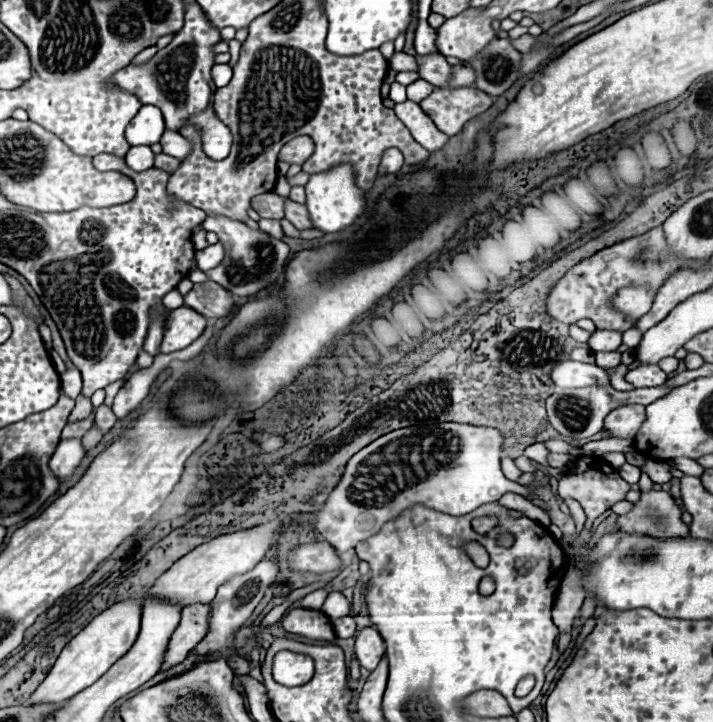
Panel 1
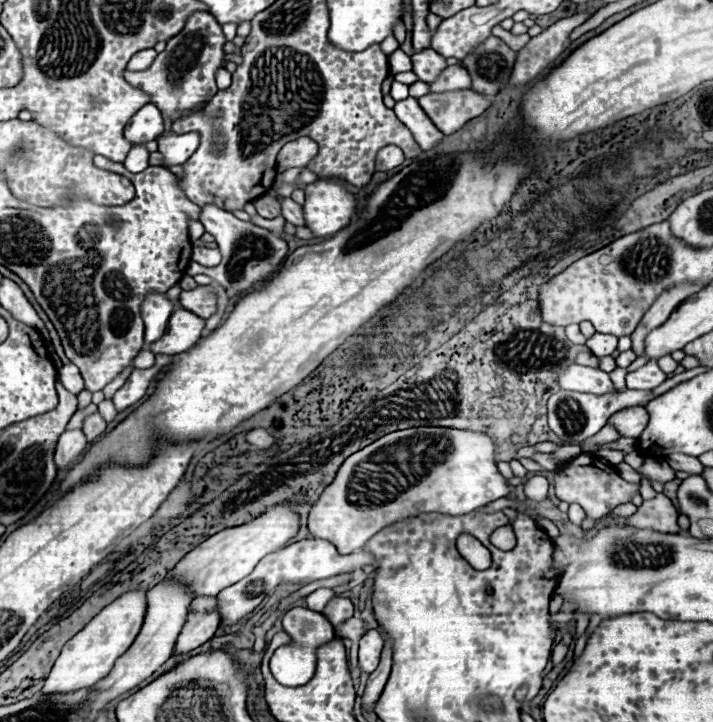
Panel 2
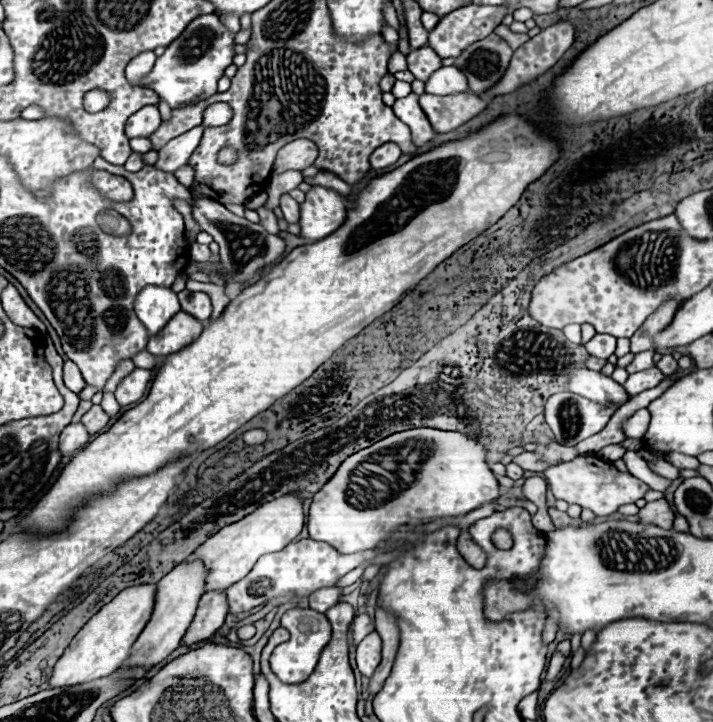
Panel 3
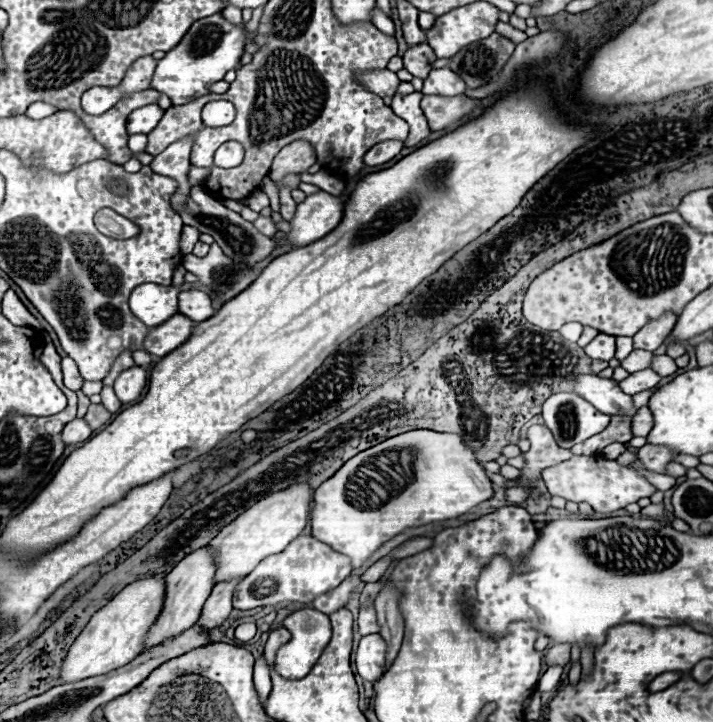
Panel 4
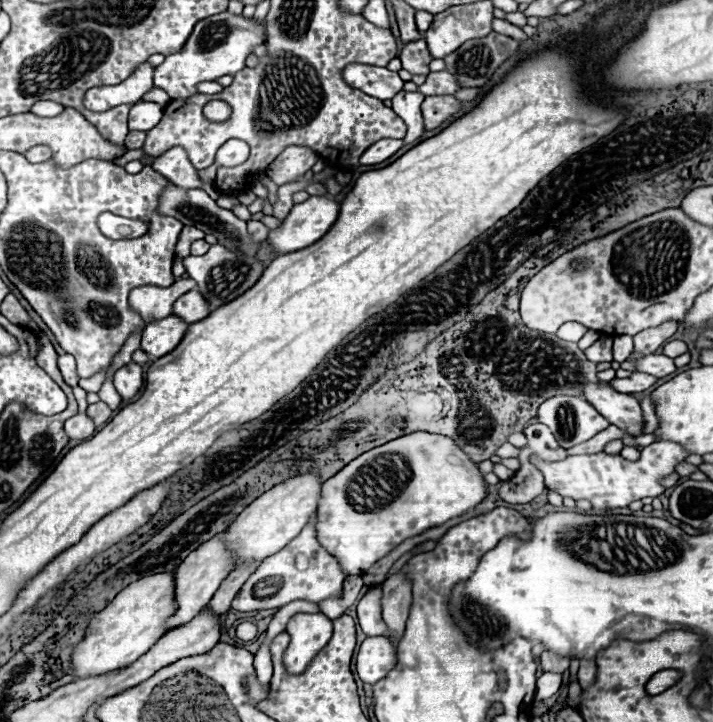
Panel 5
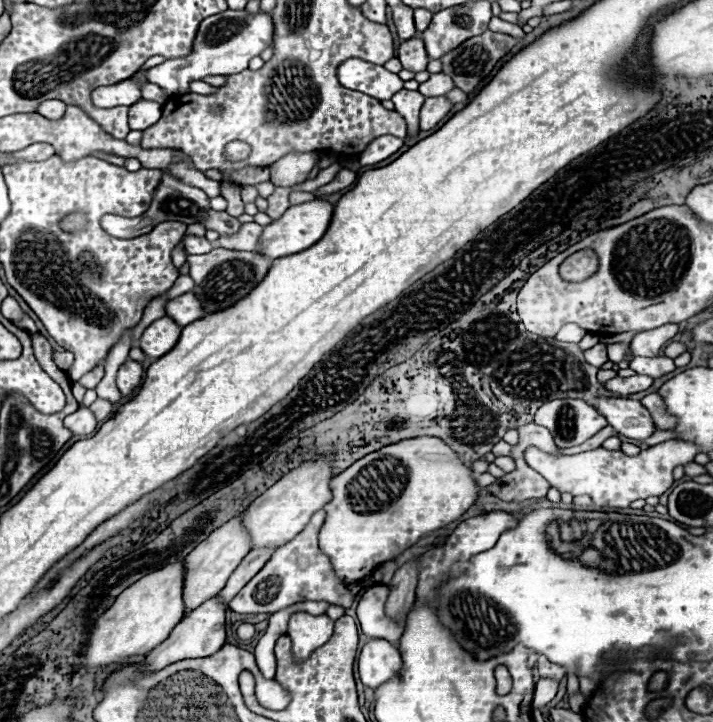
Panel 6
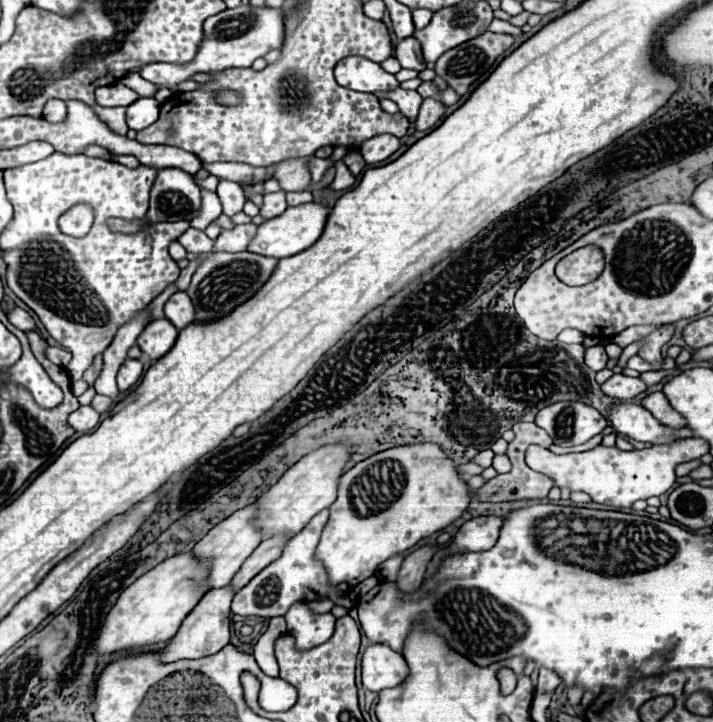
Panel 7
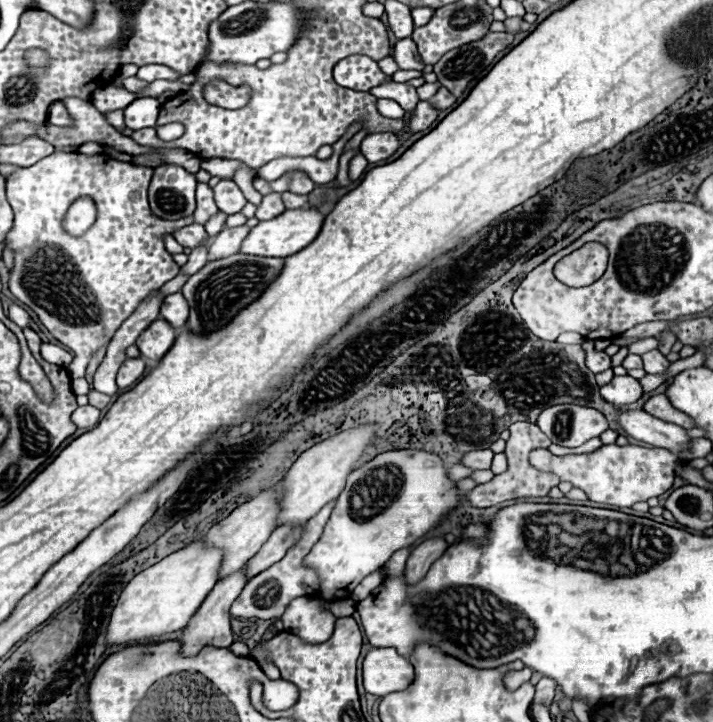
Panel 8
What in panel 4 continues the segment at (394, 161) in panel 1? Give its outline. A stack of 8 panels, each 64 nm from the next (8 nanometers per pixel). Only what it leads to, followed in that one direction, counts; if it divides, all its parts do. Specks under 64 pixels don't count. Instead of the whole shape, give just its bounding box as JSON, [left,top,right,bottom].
[364,142,402,166]

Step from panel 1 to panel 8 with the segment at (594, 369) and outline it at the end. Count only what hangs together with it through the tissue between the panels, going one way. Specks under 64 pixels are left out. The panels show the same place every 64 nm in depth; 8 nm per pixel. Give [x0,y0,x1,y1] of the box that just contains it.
[618,410,692,452]

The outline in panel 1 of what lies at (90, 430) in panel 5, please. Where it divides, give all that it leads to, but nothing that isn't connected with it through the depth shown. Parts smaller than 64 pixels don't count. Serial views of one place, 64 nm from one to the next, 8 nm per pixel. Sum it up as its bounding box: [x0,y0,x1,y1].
[50,438,84,480]

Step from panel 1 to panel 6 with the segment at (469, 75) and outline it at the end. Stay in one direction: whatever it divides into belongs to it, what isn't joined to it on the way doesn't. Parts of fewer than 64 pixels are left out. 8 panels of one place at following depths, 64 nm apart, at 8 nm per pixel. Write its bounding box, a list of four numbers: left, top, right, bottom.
[418,74,454,96]

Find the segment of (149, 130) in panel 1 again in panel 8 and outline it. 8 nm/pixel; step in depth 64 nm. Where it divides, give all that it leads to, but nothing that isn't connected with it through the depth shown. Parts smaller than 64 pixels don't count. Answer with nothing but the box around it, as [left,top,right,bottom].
[124,98,160,130]

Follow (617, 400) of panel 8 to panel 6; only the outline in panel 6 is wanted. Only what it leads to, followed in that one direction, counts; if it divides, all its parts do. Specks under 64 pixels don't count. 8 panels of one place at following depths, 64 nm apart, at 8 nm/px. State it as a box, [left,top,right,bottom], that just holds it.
[604,376,652,396]

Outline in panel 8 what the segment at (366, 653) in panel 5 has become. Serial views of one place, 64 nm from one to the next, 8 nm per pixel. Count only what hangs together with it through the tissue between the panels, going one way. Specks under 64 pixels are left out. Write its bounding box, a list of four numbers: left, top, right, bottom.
[364,648,414,698]

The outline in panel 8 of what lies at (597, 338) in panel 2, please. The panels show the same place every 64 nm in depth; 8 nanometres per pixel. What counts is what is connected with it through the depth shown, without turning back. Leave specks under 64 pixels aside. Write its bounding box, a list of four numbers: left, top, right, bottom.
[586,350,612,374]

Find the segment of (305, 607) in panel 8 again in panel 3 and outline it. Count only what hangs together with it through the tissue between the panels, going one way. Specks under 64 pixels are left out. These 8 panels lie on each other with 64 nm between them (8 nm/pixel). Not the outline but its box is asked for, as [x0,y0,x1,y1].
[270,608,332,684]

